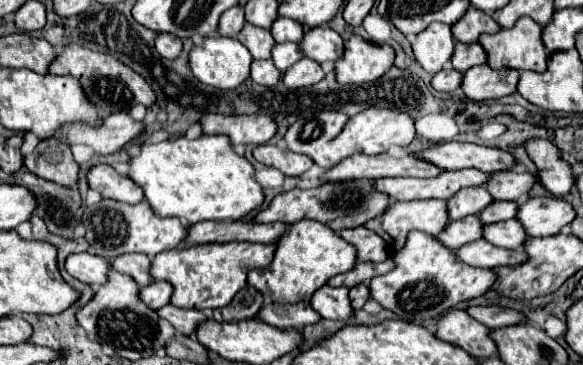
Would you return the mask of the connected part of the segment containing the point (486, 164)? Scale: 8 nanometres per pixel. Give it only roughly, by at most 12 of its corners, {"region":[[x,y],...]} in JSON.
{"region":[[457,141],[417,153],[447,171],[513,169],[509,151]]}

